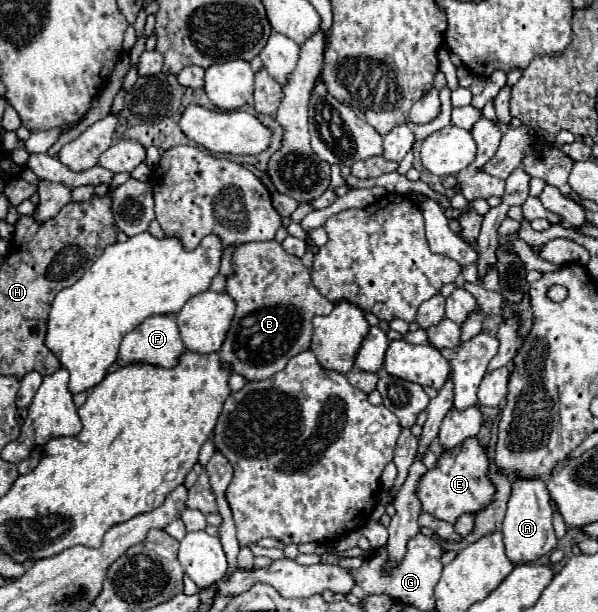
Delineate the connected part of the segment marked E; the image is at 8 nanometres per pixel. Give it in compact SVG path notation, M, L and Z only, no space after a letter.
M468 439L460 447L444 451L438 459L438 467L428 471L418 485L422 509L448 523L454 523L462 513L476 513L484 509L494 499L494 485L490 483L486 473L488 457L484 449L478 445L478 439Z

